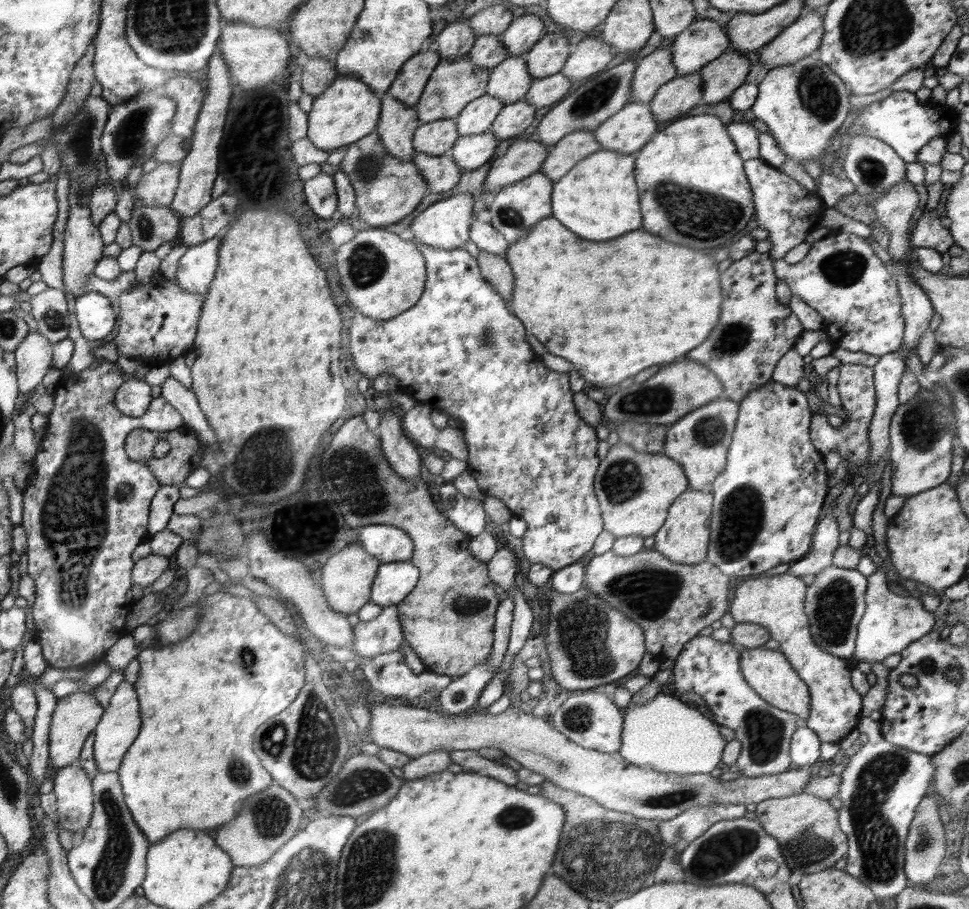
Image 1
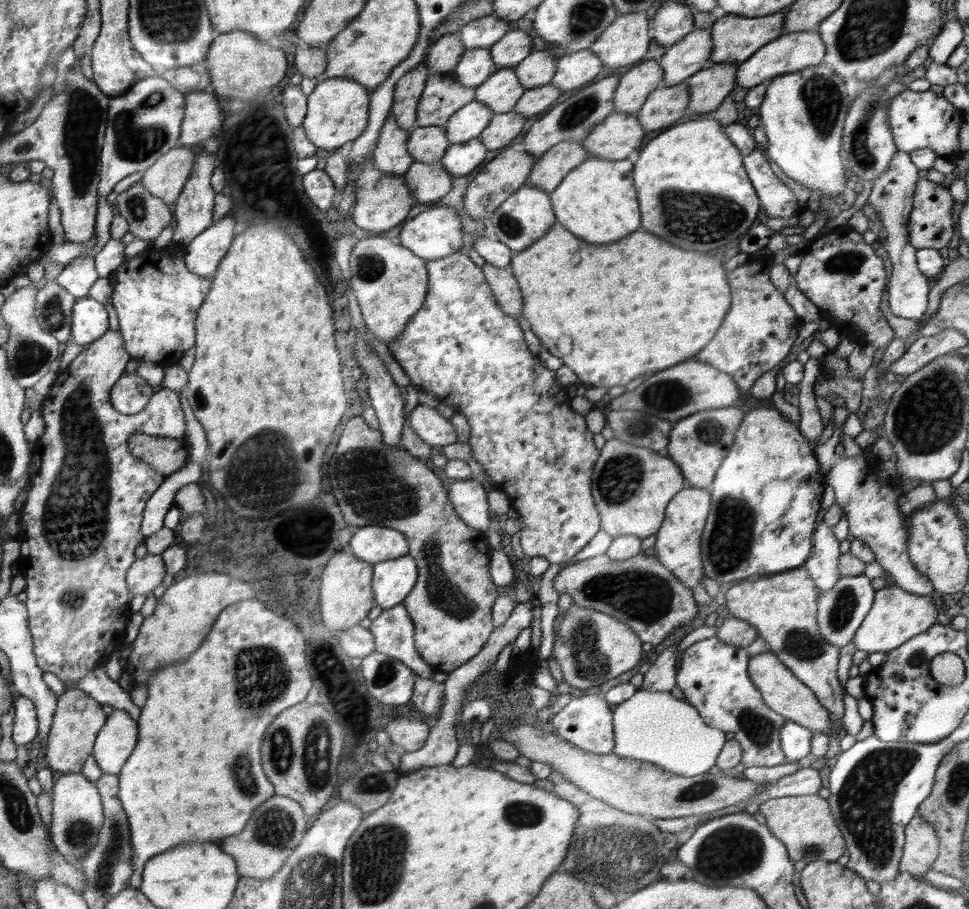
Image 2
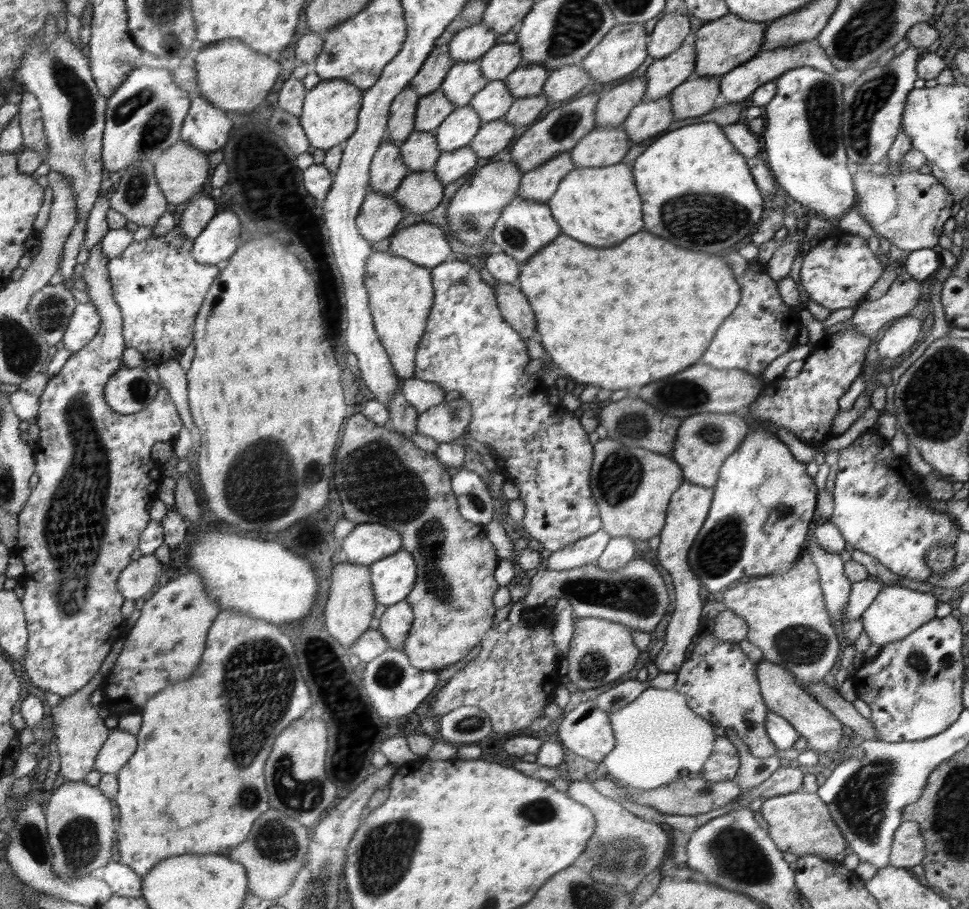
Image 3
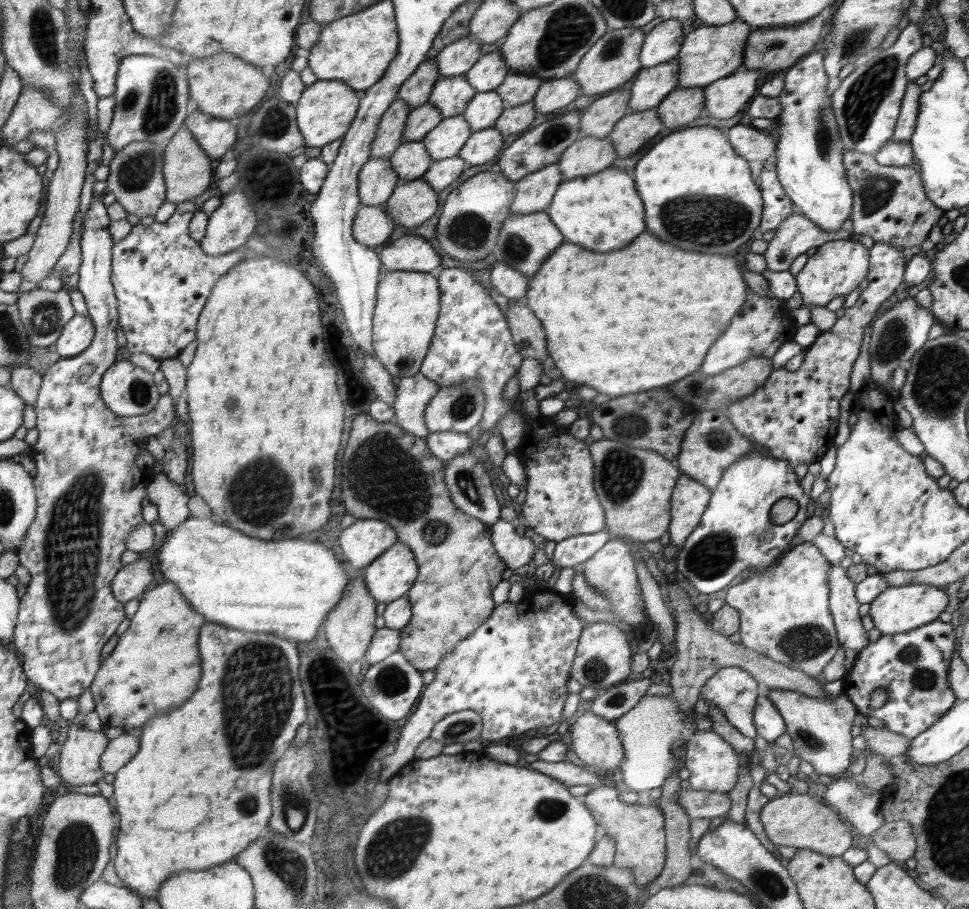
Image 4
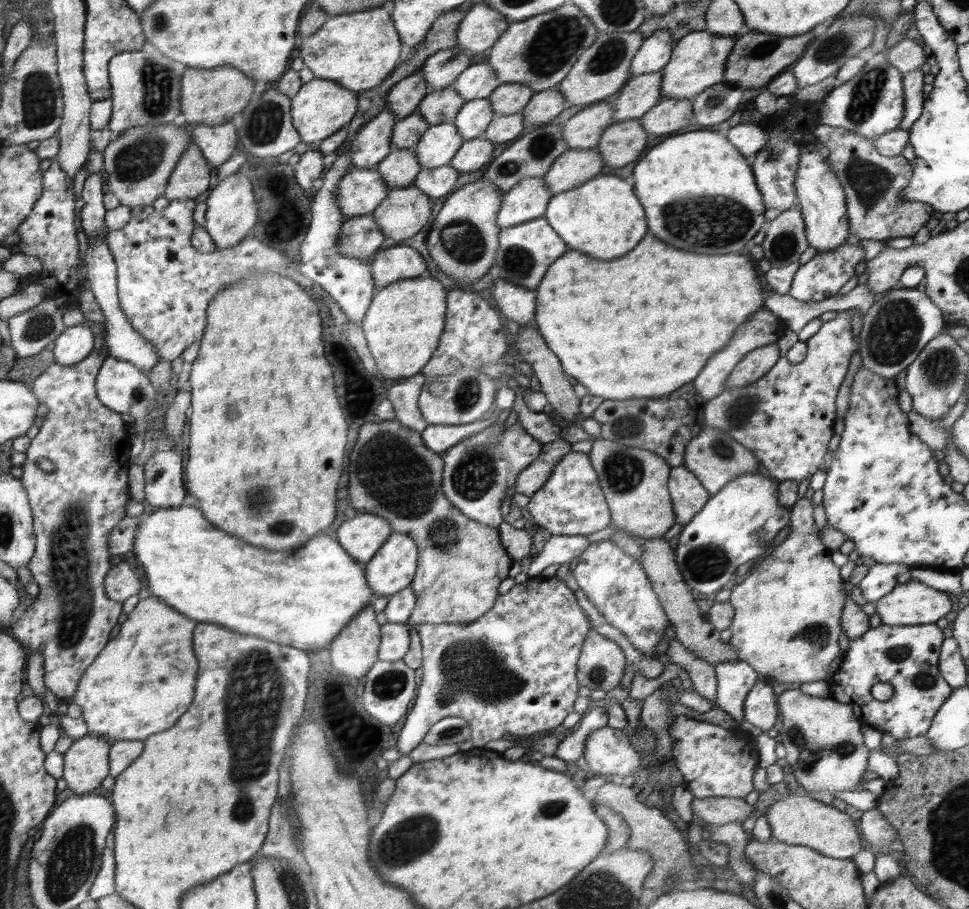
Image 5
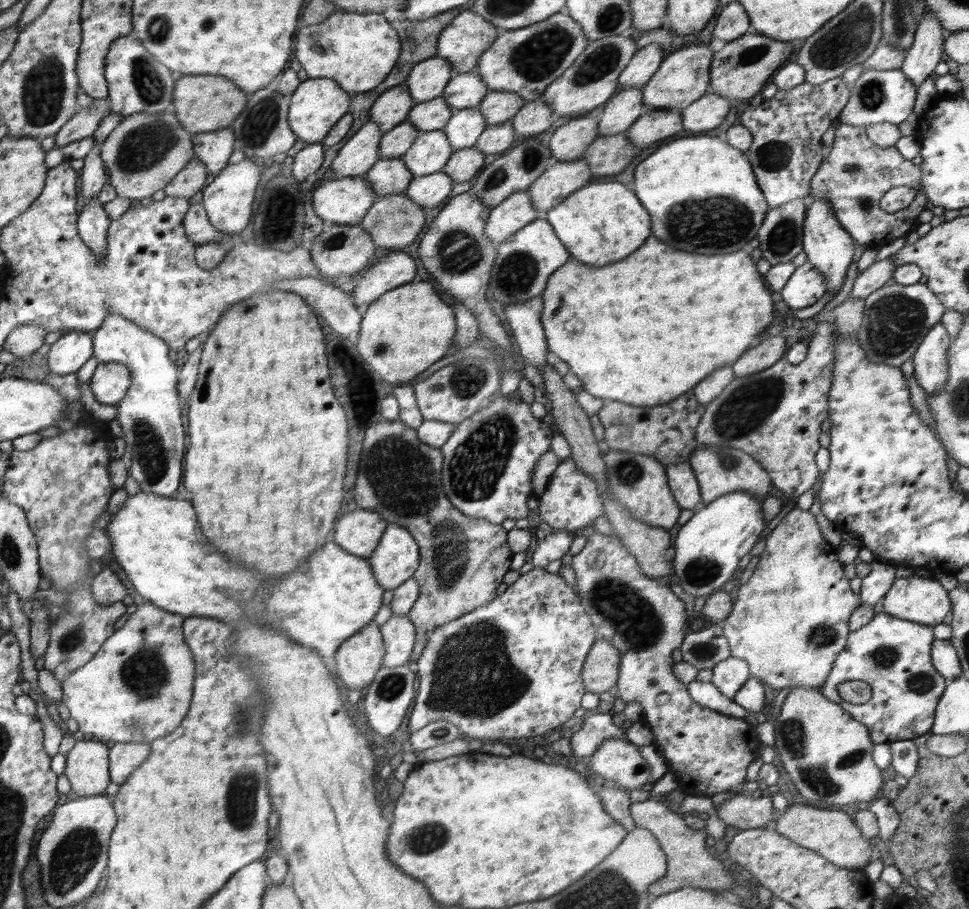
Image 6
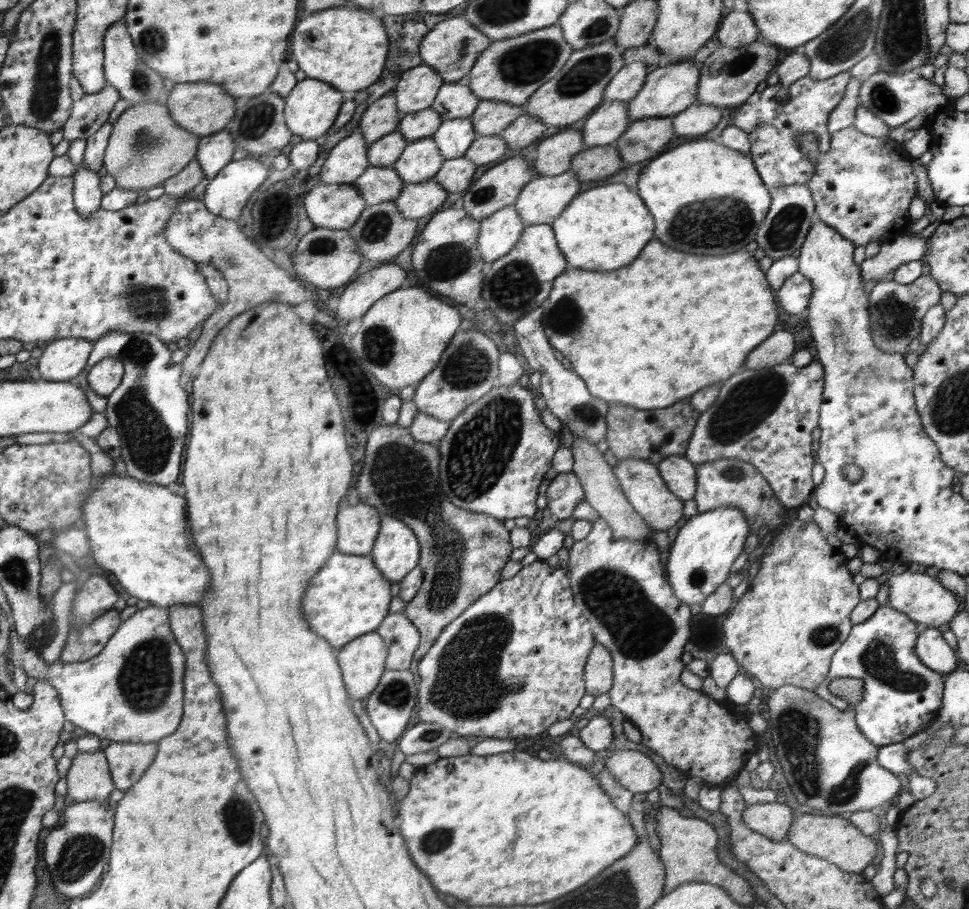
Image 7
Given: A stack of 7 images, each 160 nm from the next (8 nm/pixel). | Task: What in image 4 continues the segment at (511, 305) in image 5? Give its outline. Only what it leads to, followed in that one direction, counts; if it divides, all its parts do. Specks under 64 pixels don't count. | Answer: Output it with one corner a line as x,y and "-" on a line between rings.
496,262
491,267
490,276
492,286
498,294
502,294
512,301
524,301
530,279
526,275
503,262

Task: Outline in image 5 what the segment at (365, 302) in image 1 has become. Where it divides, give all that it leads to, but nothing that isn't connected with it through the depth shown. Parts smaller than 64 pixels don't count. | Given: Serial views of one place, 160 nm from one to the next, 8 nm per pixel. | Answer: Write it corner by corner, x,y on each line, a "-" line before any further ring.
429,275
397,280
374,295
361,327
371,355
385,379
408,379
421,373
439,346
445,327
447,291
438,279

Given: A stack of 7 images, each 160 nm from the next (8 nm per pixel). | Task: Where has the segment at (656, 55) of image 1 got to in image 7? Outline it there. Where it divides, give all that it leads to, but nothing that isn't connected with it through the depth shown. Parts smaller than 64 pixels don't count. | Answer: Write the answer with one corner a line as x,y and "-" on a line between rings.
565,128
544,139
533,159
537,176
558,176
570,169
572,157
584,149
582,130

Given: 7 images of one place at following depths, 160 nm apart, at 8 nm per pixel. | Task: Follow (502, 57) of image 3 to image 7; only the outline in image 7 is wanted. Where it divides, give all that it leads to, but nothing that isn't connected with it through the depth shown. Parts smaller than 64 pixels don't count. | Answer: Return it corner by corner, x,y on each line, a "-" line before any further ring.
465,81
443,83
430,108
439,114
442,122
470,117
480,102
470,91

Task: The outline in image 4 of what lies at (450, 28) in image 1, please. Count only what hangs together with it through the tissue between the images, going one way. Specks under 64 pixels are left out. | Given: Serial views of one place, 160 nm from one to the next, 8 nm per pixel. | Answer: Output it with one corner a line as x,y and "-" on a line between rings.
427,60
403,83
397,100
405,101
410,110
421,107
429,101
439,78
440,70
436,60

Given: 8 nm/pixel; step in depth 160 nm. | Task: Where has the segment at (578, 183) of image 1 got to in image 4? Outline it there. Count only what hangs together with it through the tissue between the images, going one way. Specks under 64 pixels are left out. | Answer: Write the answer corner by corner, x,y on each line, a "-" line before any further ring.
614,167
594,175
565,180
545,211
568,242
596,252
618,250
646,230
644,206
634,182
632,174

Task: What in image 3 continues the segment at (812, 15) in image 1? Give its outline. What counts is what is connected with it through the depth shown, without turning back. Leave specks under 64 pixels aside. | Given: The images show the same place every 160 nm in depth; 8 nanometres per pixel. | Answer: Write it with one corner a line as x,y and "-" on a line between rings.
808,41
802,44
796,44
792,48
776,48
774,52
762,52
753,56
753,59
748,60
745,64
730,70
726,75
720,77
720,95
712,110
726,106
726,104
748,104
748,101
754,91
768,81
780,77
782,74
799,67
811,67
817,70
826,72
828,75
832,75
836,68
831,64
826,52
813,44
812,41

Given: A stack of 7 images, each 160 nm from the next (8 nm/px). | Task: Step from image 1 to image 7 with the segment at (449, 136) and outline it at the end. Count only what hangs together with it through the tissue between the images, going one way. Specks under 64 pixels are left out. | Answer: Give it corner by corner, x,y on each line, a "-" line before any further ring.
371,166
353,186
361,191
367,207
394,201
404,190
404,182
392,166

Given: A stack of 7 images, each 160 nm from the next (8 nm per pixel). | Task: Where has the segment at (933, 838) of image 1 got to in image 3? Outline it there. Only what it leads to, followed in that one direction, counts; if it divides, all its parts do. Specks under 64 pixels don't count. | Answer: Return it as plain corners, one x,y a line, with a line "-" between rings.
902,821
893,836
890,864
911,869
921,864
925,852
925,840
919,824
914,821

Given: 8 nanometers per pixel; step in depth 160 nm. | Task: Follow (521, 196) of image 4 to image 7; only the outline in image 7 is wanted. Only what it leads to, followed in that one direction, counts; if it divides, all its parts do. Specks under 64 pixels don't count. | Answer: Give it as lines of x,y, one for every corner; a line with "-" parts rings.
514,203
482,219
477,243
485,262
491,263
512,250
525,227
525,222
516,212

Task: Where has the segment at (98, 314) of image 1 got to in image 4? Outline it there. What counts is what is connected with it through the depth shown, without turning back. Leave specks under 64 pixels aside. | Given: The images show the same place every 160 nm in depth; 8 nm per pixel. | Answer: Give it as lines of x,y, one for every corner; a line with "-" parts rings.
75,314
75,316
65,324
61,335
56,343
56,352
61,357
68,358
80,355
86,351
90,343
93,342
94,326
88,316

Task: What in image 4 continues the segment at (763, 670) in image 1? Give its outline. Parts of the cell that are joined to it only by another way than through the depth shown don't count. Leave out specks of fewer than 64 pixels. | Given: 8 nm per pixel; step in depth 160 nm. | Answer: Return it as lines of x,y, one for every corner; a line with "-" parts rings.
770,689
767,696
785,722
786,734
790,734
796,746
796,756
807,760
814,766
815,773
834,778
843,776
850,766
850,758
856,750
853,748
853,720
858,715
854,703
846,694
840,694
833,700
818,700
800,692
786,689

